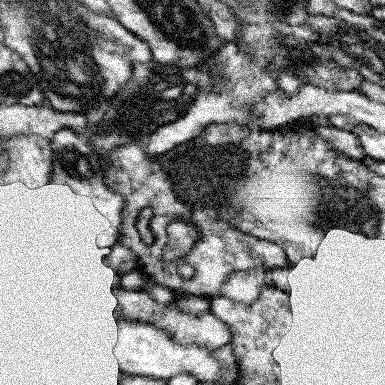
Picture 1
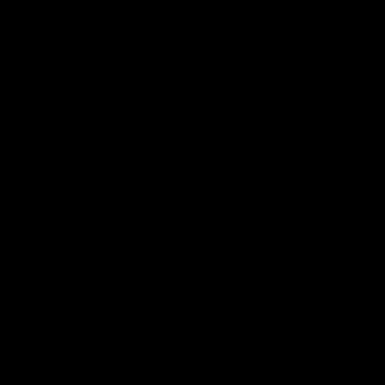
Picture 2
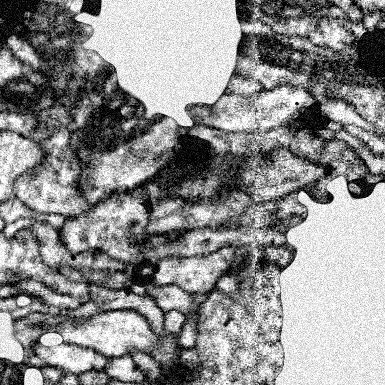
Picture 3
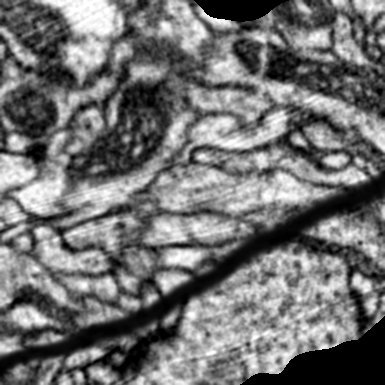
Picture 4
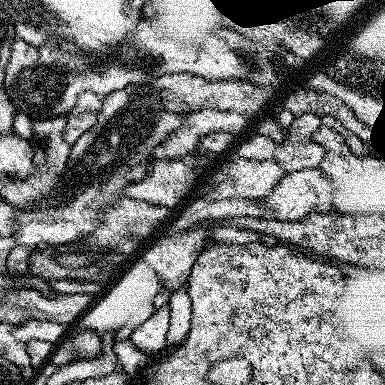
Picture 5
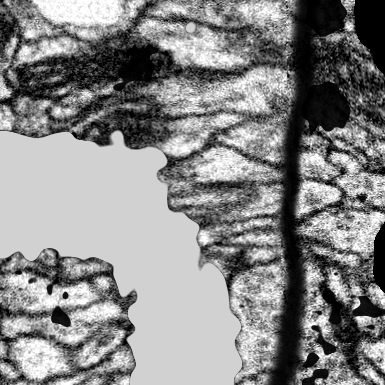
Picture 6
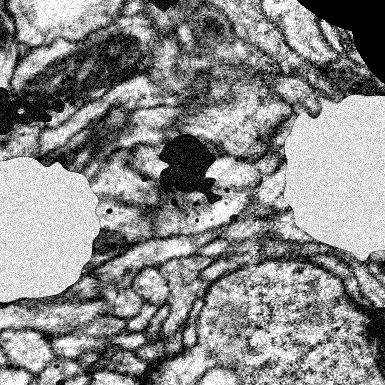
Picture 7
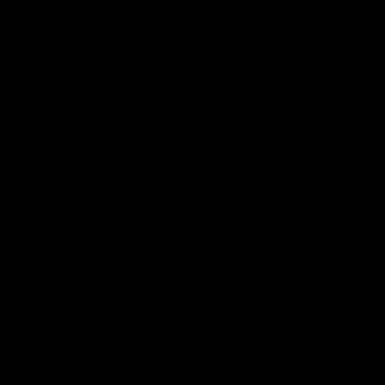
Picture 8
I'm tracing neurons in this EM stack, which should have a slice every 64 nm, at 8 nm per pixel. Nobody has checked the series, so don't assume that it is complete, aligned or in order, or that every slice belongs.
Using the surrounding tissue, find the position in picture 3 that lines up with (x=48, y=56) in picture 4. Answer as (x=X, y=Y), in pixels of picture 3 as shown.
(x=46, y=48)

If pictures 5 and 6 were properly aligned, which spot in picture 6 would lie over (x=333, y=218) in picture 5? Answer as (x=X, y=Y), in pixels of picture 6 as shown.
(x=329, y=218)

